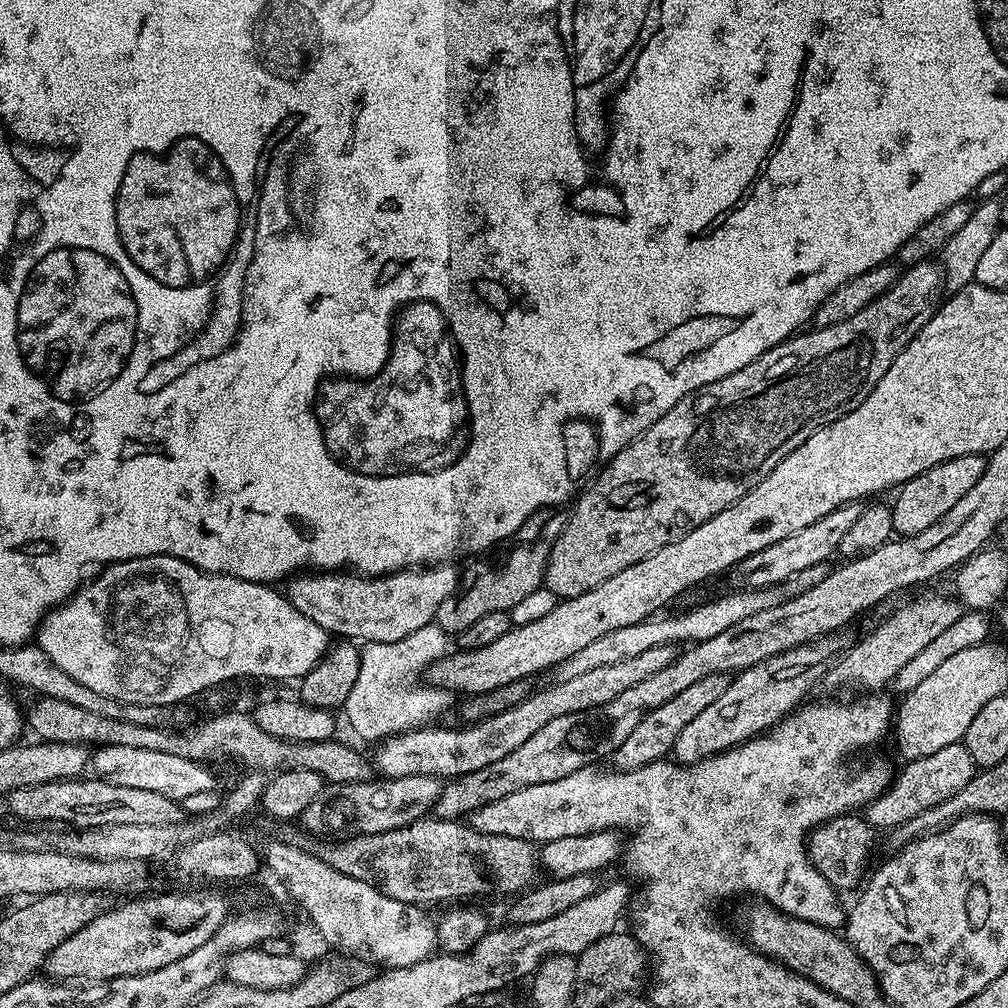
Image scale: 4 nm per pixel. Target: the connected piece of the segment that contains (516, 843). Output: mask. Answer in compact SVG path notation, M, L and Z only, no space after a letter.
M425 818L415 820L413 824L407 824L398 830L386 830L382 834L351 836L348 840L317 844L320 845L315 845L316 856L334 870L350 878L358 878L358 882L374 886L379 892L386 894L386 898L417 906L436 904L439 900L464 902L467 901L464 900L467 896L482 896L486 892L501 892L502 895L511 897L533 887L538 880L536 875L541 875L542 872L538 848L533 841L502 834L482 834L457 820Z

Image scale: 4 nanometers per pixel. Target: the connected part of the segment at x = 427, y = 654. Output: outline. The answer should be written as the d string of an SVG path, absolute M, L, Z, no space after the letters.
M435 622L414 630L398 642L368 643L361 647L357 681L342 709L355 734L378 742L433 723L452 702L453 693L435 688L421 680L429 665L440 660L448 650L448 634Z

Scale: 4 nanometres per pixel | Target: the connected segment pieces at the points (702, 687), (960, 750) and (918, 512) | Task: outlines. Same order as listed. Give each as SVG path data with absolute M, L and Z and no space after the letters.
M710 674L710 678L701 678L699 682L694 682L694 686L670 698L670 702L662 702L658 710L650 710L650 714L646 714L646 718L642 718L642 722L638 722L635 730L627 736L626 742L618 746L614 754L615 767L620 770L634 770L652 764L655 760L665 759L671 753L678 734L682 734L682 730L697 714L702 714L706 706L711 706L723 694L728 682L729 677L725 674Z
M962 742L945 746L943 750L937 750L926 758L907 761L903 766L905 768L898 772L887 790L867 805L866 819L873 829L901 828L903 824L910 822L910 818L918 818L922 810L930 810L954 798L954 794L958 794L958 790L962 790L962 786L966 786L966 782L970 782L970 778L978 771L976 763L970 758L970 752Z
M984 456L950 458L901 485L895 502L890 506L894 520L893 531L900 536L913 536L938 522L938 518L942 518L946 510L951 510L965 496L966 490L970 490L970 486L974 486L974 482L982 478L985 463Z

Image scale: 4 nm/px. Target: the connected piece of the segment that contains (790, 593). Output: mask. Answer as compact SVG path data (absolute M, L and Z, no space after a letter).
M825 565L809 566L806 570L801 570L798 574L790 574L786 582L775 584L769 588L749 588L745 587L744 592L736 592L733 596L722 596L718 600L710 600L698 608L692 608L689 612L682 612L678 616L664 616L657 614L649 616L642 622L634 622L634 626L618 626L618 630L610 630L607 634L602 634L602 638L597 638L595 642L589 642L583 650L578 650L566 662L562 662L554 669L555 683L570 682L570 678L578 674L587 674L589 670L594 670L597 666L611 666L617 662L623 662L630 658L643 654L645 650L651 650L654 646L663 644L683 645L685 642L699 642L709 640L717 634L722 634L730 626L740 624L742 618L751 618L753 614L758 614L758 610L770 610L770 606L778 606L806 590L810 586L818 586L822 582Z

